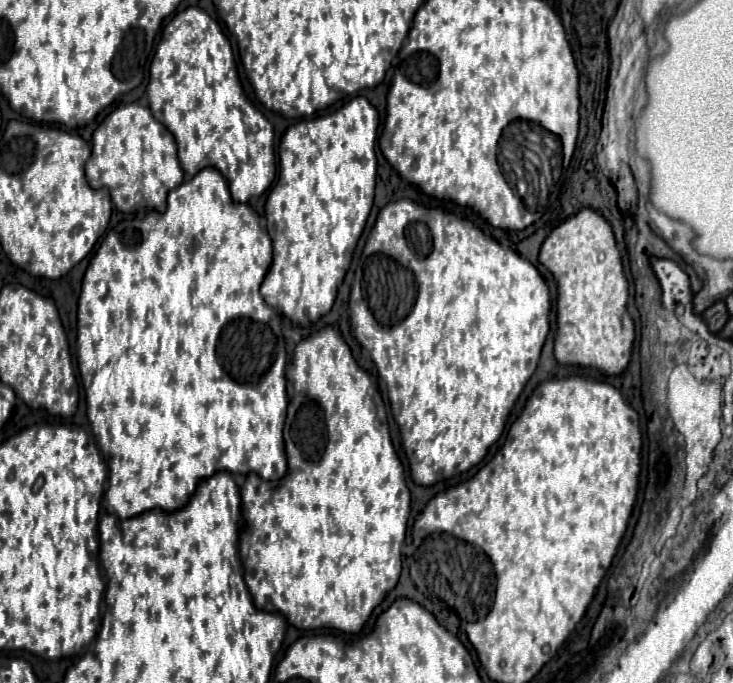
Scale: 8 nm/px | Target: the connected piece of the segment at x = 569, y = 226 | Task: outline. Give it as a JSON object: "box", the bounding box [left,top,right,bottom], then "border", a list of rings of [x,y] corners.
{"box":[539,208,633,376],"border":[[[583,208],[559,224],[543,242],[539,262],[557,280],[557,338],[555,360],[597,368],[607,376],[623,372],[631,358],[633,320],[627,314],[628,281],[609,222],[595,210]]]}

